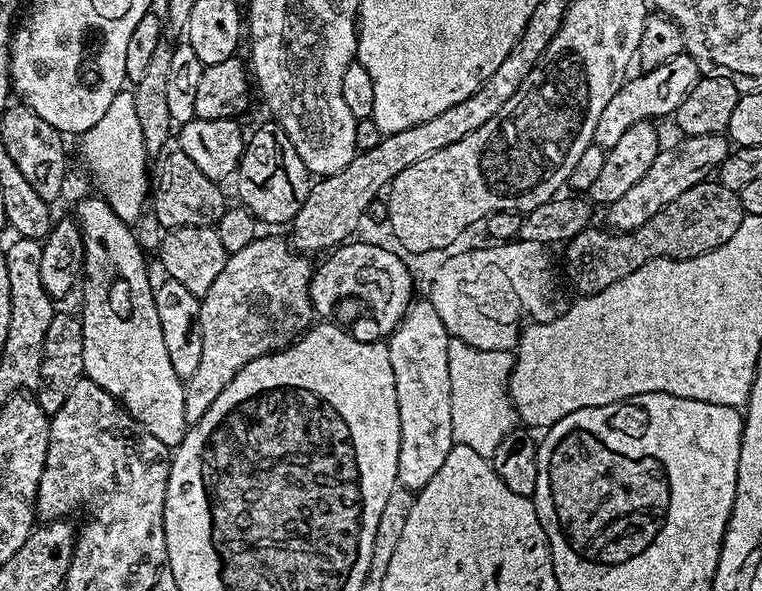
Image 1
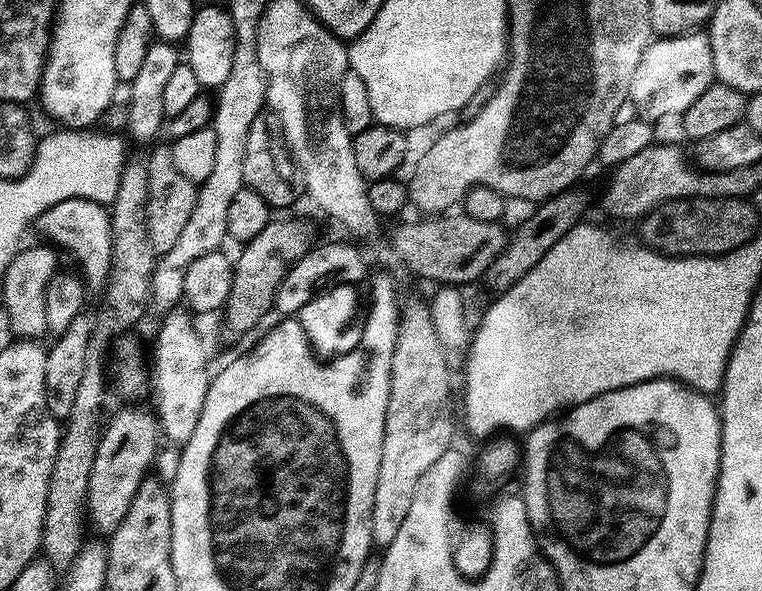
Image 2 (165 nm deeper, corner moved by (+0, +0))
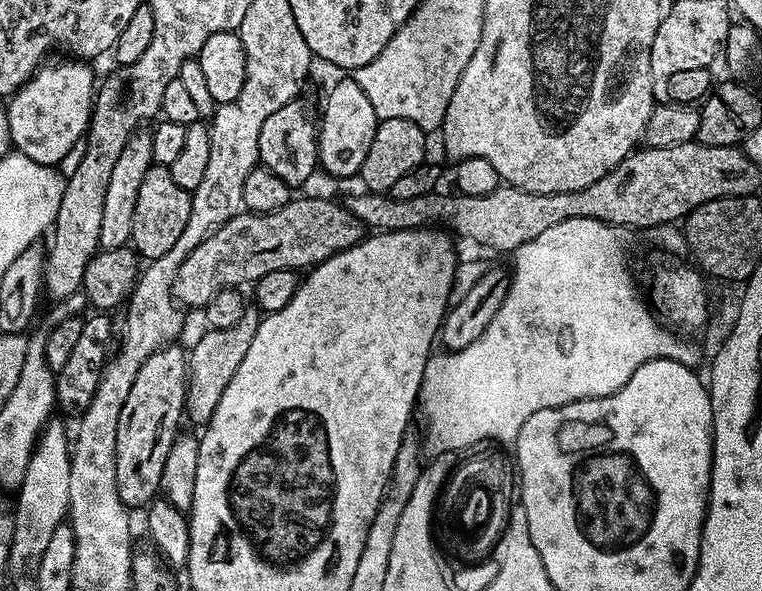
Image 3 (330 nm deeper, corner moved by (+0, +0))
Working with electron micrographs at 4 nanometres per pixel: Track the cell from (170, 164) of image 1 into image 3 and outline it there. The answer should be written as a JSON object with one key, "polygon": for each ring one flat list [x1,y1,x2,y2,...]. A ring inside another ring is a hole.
{"polygon":[[153,166,146,170,146,178,142,178,142,187,138,190,138,202,134,205,134,230,130,244,136,255,149,261,167,254,174,242,178,242,186,221,190,219,191,209,190,193,174,182,167,166]]}

